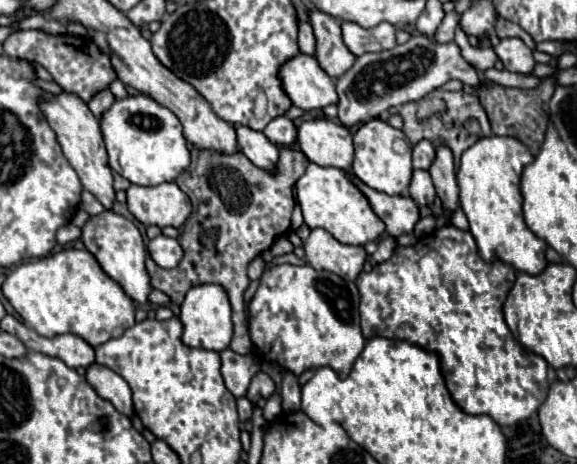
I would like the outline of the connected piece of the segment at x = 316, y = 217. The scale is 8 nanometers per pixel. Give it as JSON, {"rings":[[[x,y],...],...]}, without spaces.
{"rings":[[[310,163],[306,173],[296,181],[296,199],[304,213],[304,223],[310,229],[322,227],[332,233],[340,243],[346,245],[366,245],[384,233],[382,219],[370,209],[368,199],[364,199],[362,191],[350,183],[342,169],[322,167]]]}

